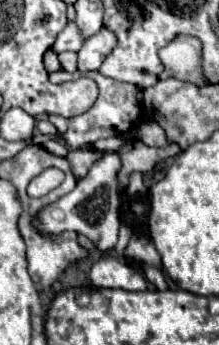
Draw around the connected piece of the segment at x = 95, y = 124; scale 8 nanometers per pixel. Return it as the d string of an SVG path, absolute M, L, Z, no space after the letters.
M93 70L93 72L85 72L81 76L93 78L99 86L99 98L97 102L83 114L73 116L73 118L63 118L63 116L49 116L49 122L53 122L59 130L59 136L65 140L65 144L69 148L79 148L83 144L93 144L99 138L107 138L107 136L117 136L123 134L127 130L131 130L137 124L137 96L141 92L141 88L127 84L127 82L117 82L113 78L103 76L101 72Z

